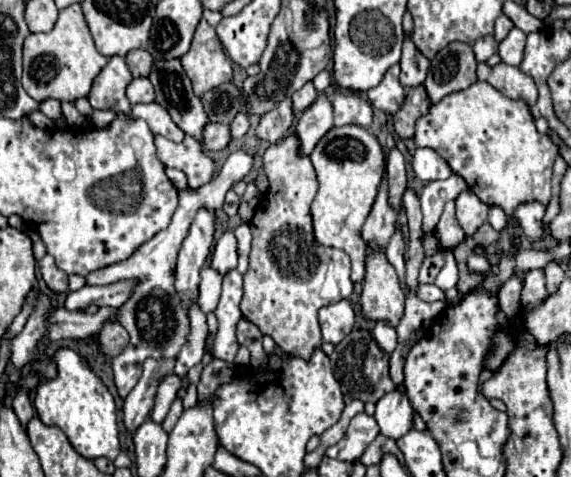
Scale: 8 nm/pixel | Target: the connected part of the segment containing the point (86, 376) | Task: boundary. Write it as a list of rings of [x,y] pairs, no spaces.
[[[59,348],[49,362],[57,368],[57,376],[51,380],[41,380],[35,390],[33,406],[37,410],[37,416],[45,424],[59,426],[71,446],[87,460],[105,456],[109,460],[115,460],[115,456],[121,452],[119,444],[119,428],[117,428],[117,416],[115,416],[115,402],[103,380],[91,370],[85,358],[81,358],[71,348]]]

